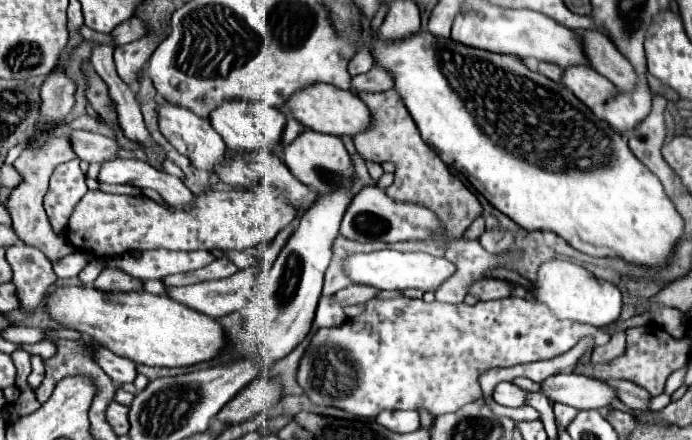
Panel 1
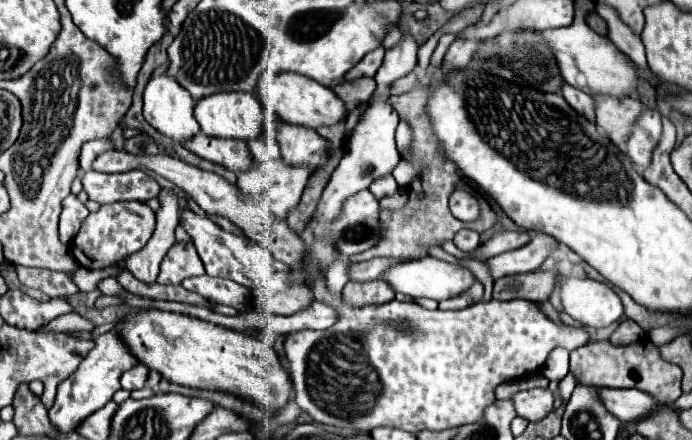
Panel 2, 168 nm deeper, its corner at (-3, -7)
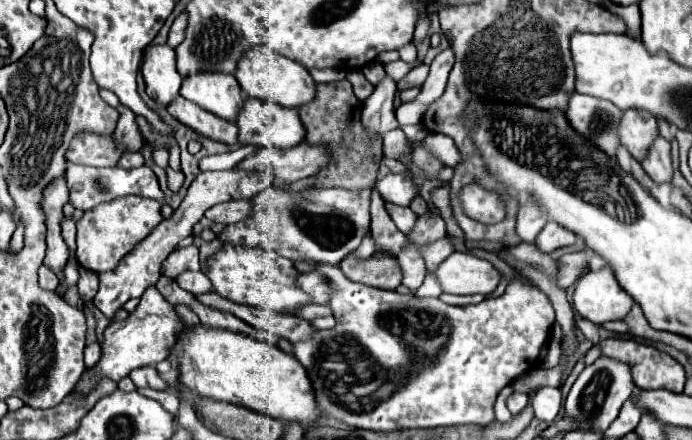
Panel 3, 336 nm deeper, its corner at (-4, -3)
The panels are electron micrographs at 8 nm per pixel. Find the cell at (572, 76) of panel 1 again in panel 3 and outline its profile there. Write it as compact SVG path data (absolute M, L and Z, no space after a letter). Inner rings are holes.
M626 111L620 123L620 141L636 161L648 155L648 147L658 137L658 123L642 111Z

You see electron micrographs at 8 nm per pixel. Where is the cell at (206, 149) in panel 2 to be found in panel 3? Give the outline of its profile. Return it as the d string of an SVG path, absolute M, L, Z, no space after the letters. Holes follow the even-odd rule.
M176 97L168 107L168 113L174 115L178 121L182 121L184 125L188 125L190 129L212 137L216 141L234 145L238 143L238 127L232 121L220 119L218 115L212 115L210 111L198 107L196 103L184 99L184 97Z

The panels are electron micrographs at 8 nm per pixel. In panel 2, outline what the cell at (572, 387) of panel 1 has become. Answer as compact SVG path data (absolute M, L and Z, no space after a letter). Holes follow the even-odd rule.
M601 387L599 399L607 407L607 411L611 411L623 423L637 421L637 419L645 417L647 413L651 413L655 407L661 405L651 395L645 395L643 391L637 391L637 389L607 389L607 387Z

